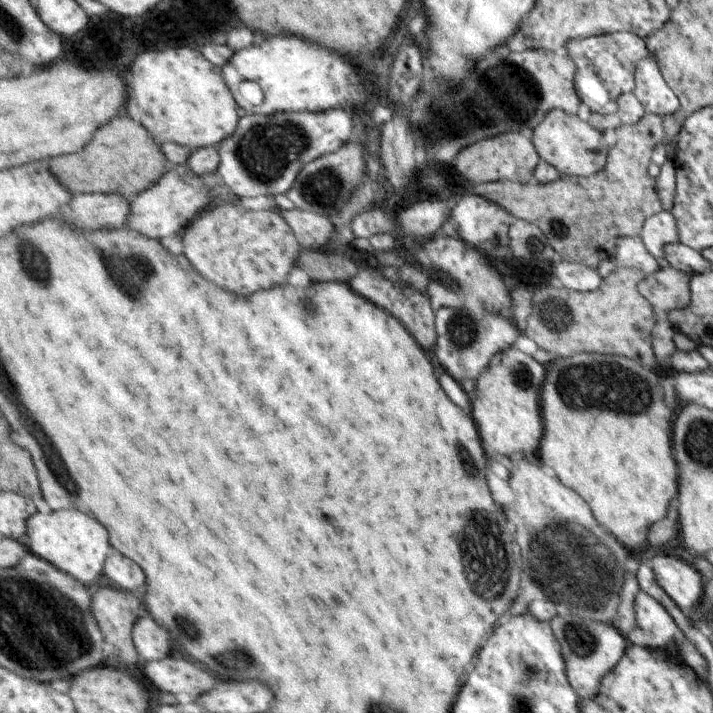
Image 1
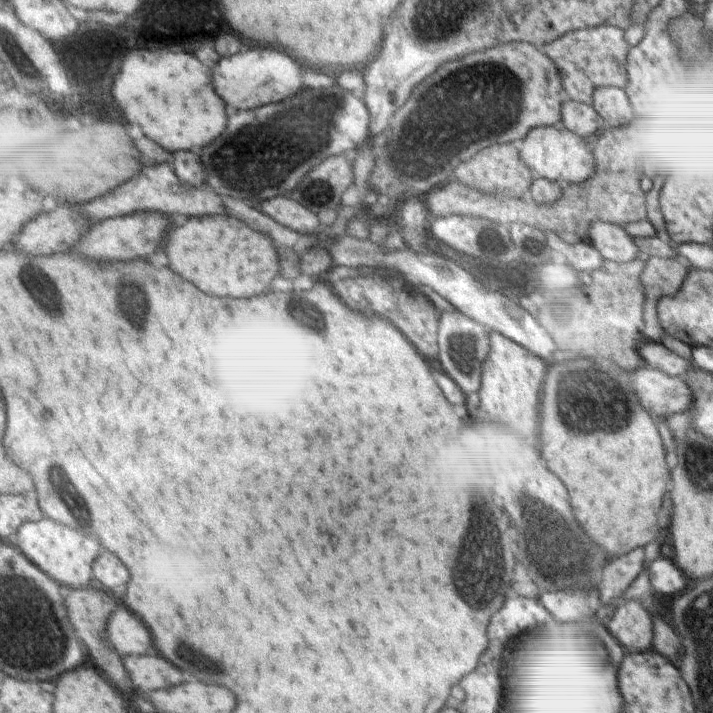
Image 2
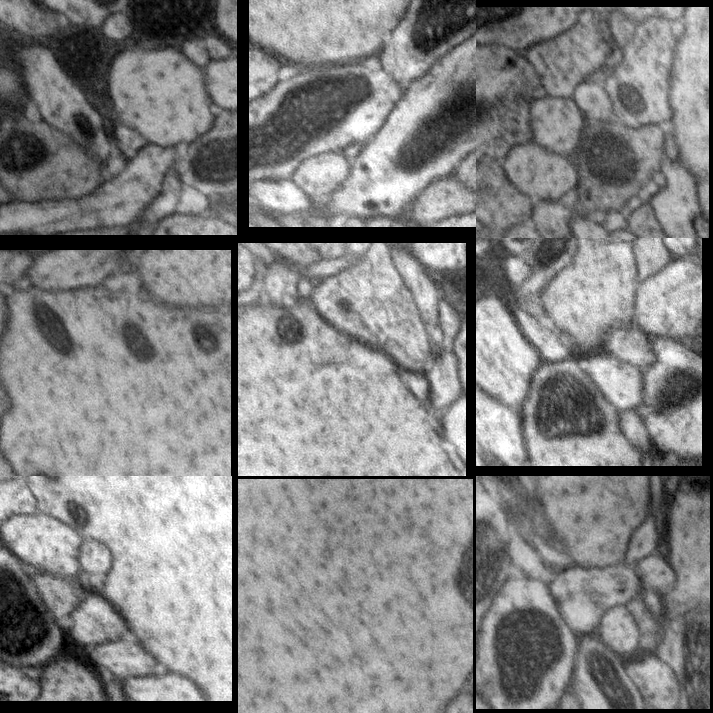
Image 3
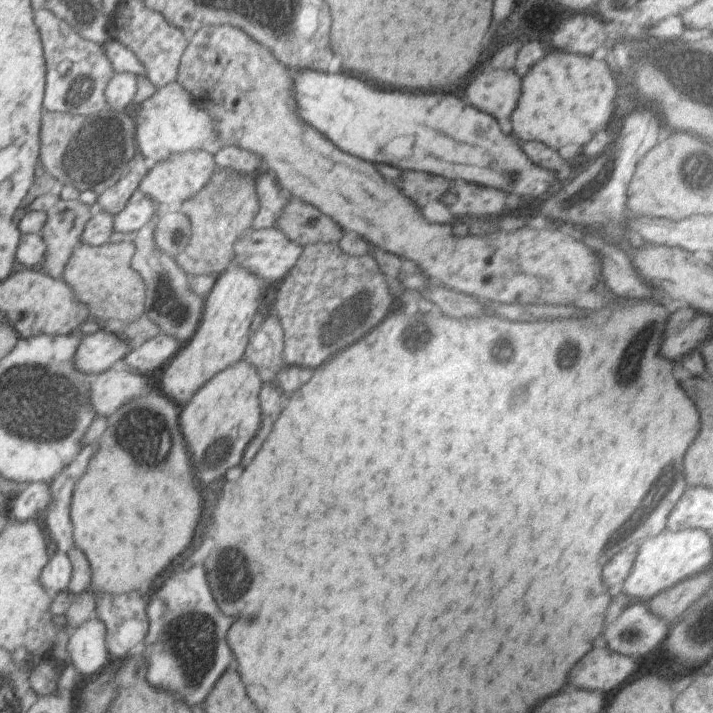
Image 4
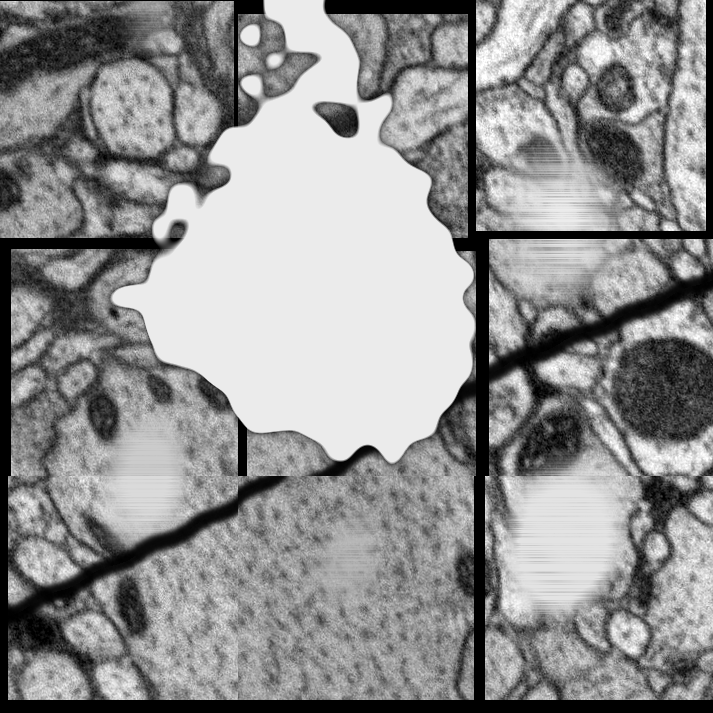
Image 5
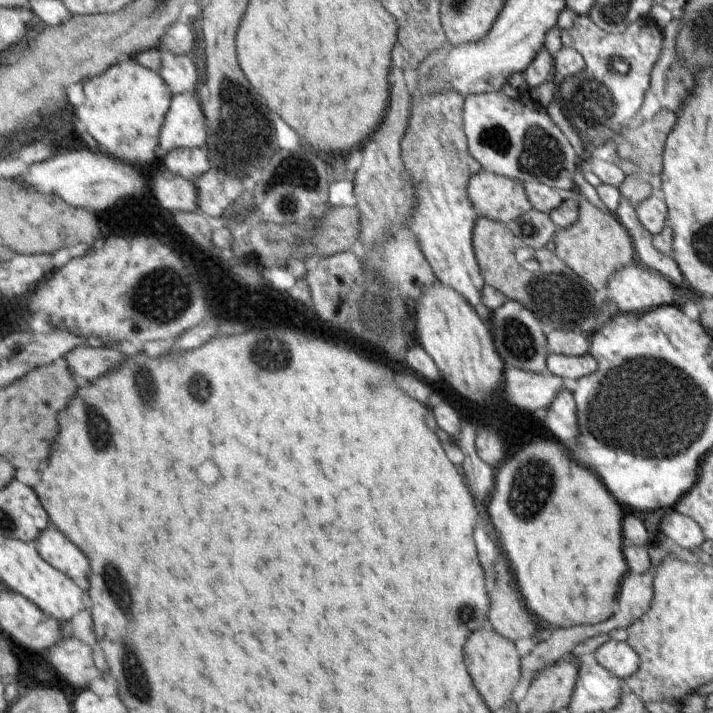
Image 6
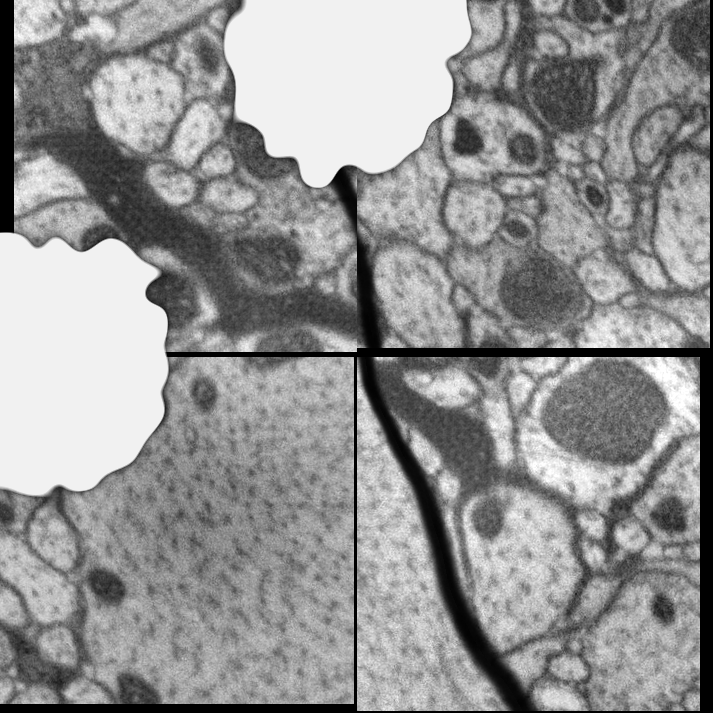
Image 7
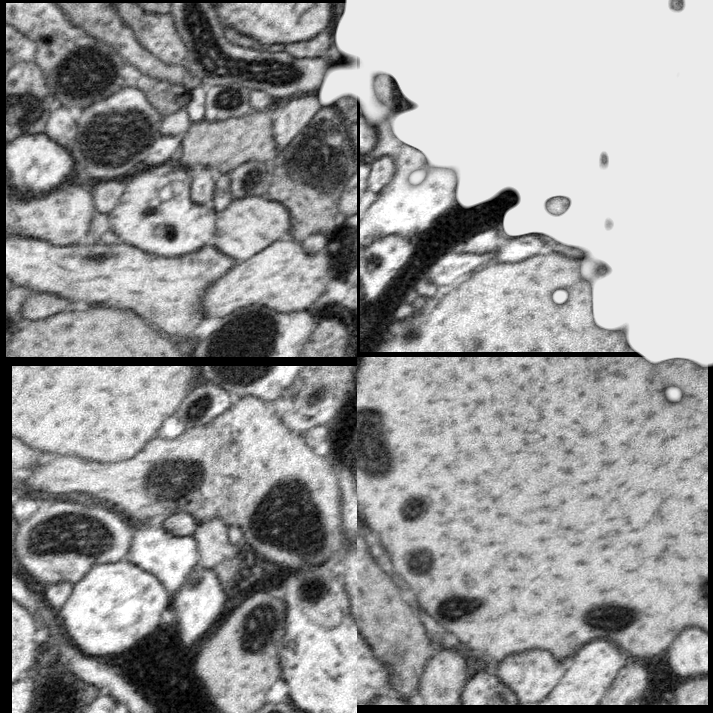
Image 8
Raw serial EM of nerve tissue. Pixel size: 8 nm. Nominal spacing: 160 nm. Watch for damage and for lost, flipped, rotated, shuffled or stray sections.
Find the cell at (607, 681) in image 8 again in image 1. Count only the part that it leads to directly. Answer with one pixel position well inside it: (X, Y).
(78, 544)

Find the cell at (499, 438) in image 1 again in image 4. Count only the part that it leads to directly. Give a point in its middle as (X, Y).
(222, 339)

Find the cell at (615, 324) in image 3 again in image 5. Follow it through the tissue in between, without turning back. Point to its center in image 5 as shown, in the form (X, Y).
(617, 289)

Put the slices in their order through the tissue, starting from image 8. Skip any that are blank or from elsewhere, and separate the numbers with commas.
8, 7, 6, 5, 4, 3, 2, 1

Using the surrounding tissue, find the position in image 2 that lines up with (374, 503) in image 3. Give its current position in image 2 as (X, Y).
(377, 500)

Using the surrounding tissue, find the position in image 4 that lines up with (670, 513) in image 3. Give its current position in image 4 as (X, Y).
(38, 518)

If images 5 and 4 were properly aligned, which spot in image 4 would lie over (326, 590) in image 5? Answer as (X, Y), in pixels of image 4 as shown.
(378, 617)

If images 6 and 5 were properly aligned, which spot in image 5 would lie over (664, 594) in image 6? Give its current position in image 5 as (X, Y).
(670, 573)

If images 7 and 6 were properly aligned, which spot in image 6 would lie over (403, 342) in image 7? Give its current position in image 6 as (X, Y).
(426, 343)

